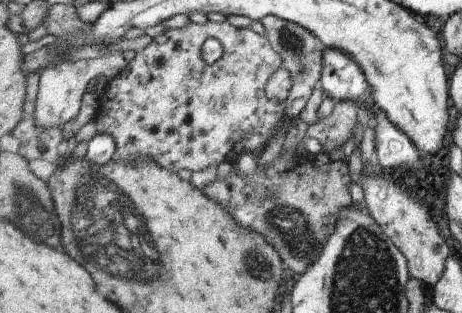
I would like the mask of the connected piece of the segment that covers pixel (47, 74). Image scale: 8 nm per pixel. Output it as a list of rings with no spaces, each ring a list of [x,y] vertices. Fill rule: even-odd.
[[[119,53],[105,55],[101,59],[89,59],[89,61],[53,63],[53,67],[49,67],[41,73],[41,89],[37,93],[37,103],[35,103],[35,121],[37,121],[37,125],[43,127],[43,129],[47,129],[47,127],[59,127],[61,129],[65,123],[71,123],[83,107],[83,99],[87,95],[85,91],[87,91],[89,83],[95,77],[107,77],[109,81],[113,81],[127,67],[129,67],[129,63]]]

